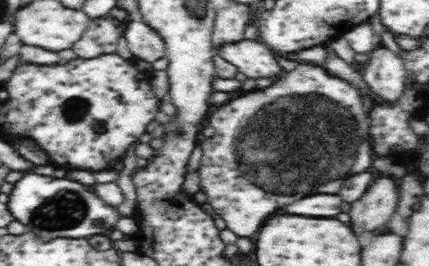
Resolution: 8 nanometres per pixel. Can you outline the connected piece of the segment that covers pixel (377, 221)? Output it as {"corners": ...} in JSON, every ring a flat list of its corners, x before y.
{"corners":[[378,174,373,179,365,195,351,205,351,219,353,229,373,231,385,223,389,223,391,215,397,209,400,199,400,184,395,177,387,174]]}

